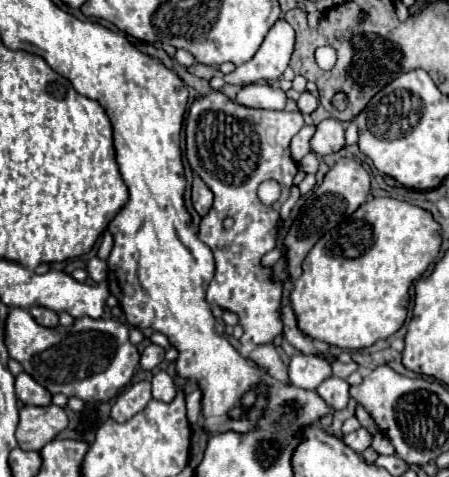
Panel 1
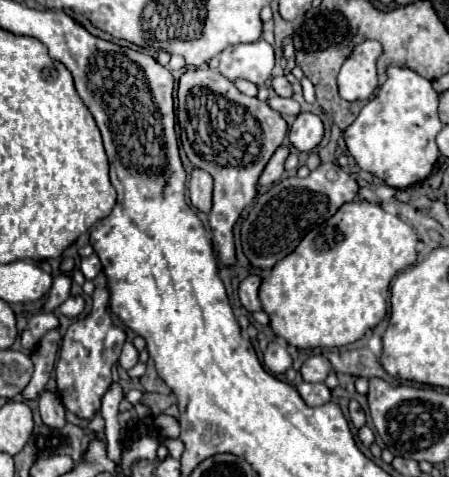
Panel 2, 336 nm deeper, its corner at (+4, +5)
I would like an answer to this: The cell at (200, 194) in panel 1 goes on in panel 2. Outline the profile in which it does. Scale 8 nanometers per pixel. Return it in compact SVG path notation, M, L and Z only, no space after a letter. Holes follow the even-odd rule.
M194 169L190 175L190 183L188 183L188 193L190 193L190 203L204 213L210 213L212 207L212 177L202 171L202 169Z

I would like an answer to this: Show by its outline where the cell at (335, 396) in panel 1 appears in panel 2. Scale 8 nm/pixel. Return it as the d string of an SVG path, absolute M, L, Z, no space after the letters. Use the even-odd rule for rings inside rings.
M300 383L298 387L300 397L306 401L308 407L318 407L330 401L330 389L324 383Z

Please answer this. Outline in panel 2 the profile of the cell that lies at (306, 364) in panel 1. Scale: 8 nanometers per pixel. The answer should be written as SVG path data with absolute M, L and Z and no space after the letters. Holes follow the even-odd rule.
M312 355L308 357L304 363L302 363L302 369L300 369L300 375L304 381L324 381L328 371L330 371L330 361L322 355Z

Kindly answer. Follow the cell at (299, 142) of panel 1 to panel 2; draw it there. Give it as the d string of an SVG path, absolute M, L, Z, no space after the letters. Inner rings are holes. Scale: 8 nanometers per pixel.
M280 145L280 147L276 149L276 153L272 155L272 159L268 161L266 169L262 171L258 183L260 183L260 185L274 185L274 183L282 177L282 173L284 173L284 161L286 161L288 155L290 155L288 145Z

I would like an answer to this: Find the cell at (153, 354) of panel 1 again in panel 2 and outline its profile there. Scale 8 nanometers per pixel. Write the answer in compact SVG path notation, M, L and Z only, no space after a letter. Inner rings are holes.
M126 343L126 345L124 345L122 355L120 355L118 363L120 363L126 371L128 371L128 369L132 369L132 367L138 363L138 351L136 351L136 347L134 347L132 343Z

